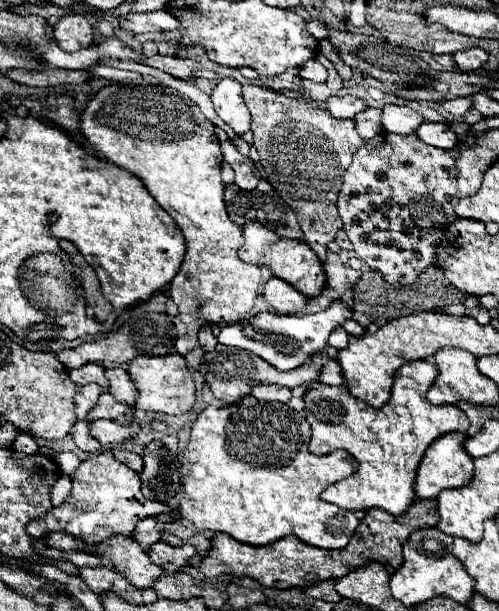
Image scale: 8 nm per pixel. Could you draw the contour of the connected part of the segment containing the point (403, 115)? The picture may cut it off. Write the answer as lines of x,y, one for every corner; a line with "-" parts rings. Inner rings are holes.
385,105
383,107
383,119
381,125
389,133
415,133
415,129
423,123
425,119
409,109
409,107
399,107
399,105

